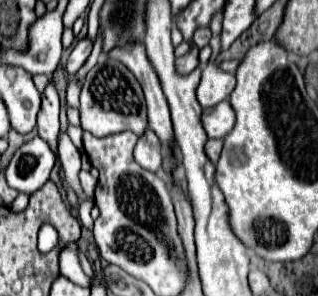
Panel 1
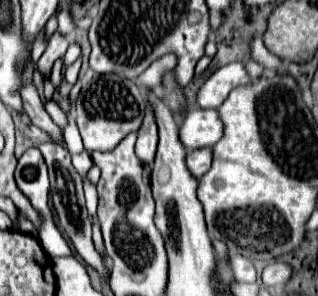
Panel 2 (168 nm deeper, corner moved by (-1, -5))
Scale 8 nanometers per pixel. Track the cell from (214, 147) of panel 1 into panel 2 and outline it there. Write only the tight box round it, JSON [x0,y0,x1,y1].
[186,148,212,178]

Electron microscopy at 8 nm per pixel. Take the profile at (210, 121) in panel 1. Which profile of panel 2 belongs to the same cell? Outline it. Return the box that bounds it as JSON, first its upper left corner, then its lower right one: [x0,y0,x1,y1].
[180,108,222,150]

